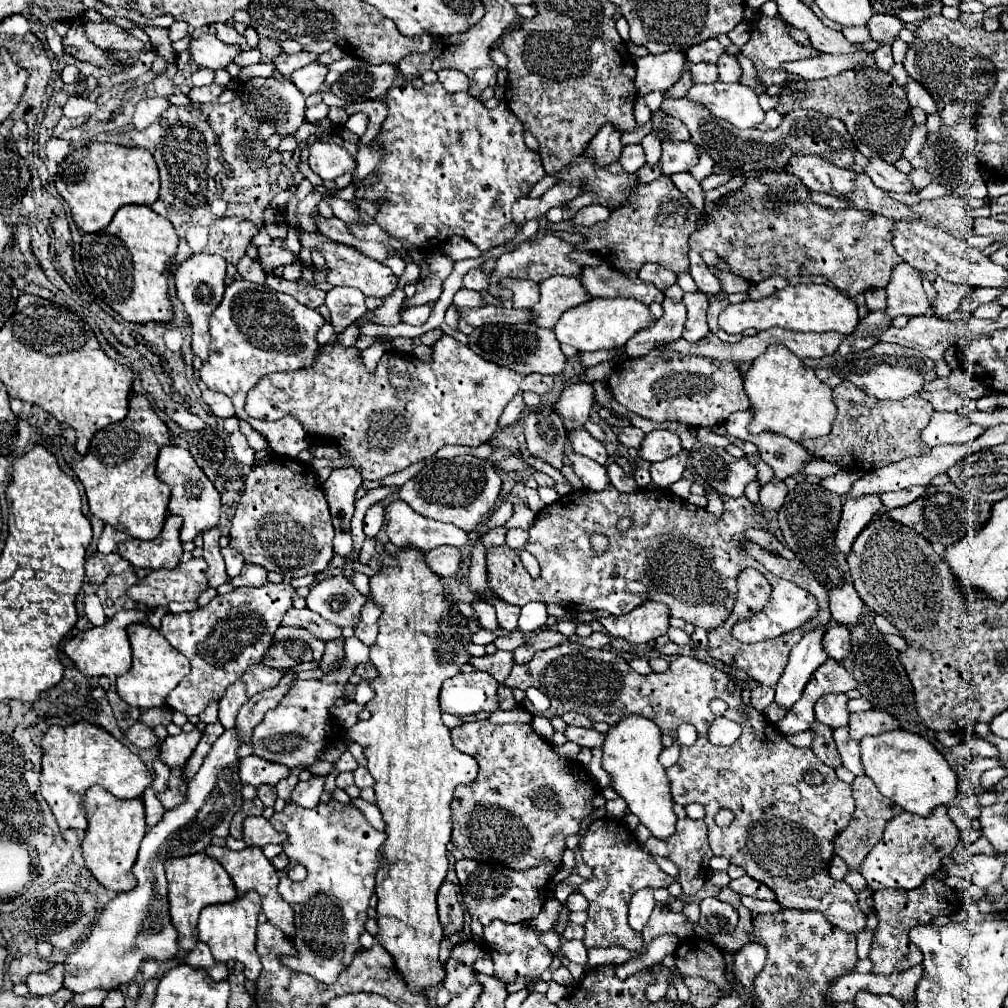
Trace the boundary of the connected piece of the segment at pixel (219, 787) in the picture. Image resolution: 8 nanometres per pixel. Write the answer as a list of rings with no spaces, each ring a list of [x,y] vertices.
[[[236,727],[226,729],[216,743],[212,745],[210,753],[206,755],[200,771],[190,779],[188,783],[188,801],[182,803],[180,807],[174,807],[172,811],[164,813],[162,821],[158,825],[154,825],[152,829],[148,829],[148,833],[144,835],[142,843],[140,843],[140,853],[138,853],[138,861],[132,869],[132,873],[136,875],[136,887],[116,895],[98,915],[92,931],[80,941],[78,949],[74,953],[70,953],[64,961],[64,987],[68,987],[74,993],[84,993],[90,989],[116,989],[122,985],[128,985],[134,981],[137,972],[141,968],[141,962],[154,959],[154,961],[170,961],[178,955],[180,947],[178,947],[178,933],[170,921],[170,913],[168,913],[168,883],[166,883],[166,875],[164,875],[164,861],[172,855],[192,855],[192,853],[200,853],[210,845],[210,839],[214,835],[218,837],[228,837],[228,827],[232,821],[232,815],[240,809],[242,803],[242,795],[240,795],[240,777],[238,777],[238,749],[244,745],[240,731],[236,731]]]

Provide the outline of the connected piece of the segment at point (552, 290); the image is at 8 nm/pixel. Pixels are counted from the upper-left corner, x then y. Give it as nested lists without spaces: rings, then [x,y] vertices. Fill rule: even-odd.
[[[554,275],[554,277],[546,279],[544,283],[540,283],[540,301],[536,303],[536,307],[532,307],[532,311],[536,315],[534,321],[540,327],[554,329],[556,321],[560,319],[560,315],[564,311],[568,311],[588,299],[592,299],[592,297],[582,287],[580,275],[578,277]]]

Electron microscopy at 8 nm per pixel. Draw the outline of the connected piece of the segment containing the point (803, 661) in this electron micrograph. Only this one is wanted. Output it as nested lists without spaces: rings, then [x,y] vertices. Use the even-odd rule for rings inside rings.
[[[818,627],[802,637],[802,641],[792,649],[790,661],[786,665],[784,675],[780,677],[776,689],[774,703],[786,709],[786,713],[792,709],[792,705],[802,697],[802,691],[806,683],[810,681],[816,667],[828,657],[822,649],[822,637],[824,627]]]

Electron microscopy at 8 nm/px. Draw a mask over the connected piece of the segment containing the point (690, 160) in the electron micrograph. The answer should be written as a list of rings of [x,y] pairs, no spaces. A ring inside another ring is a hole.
[[[668,141],[662,143],[662,159],[660,167],[664,175],[690,171],[700,159],[700,149],[690,141]]]

